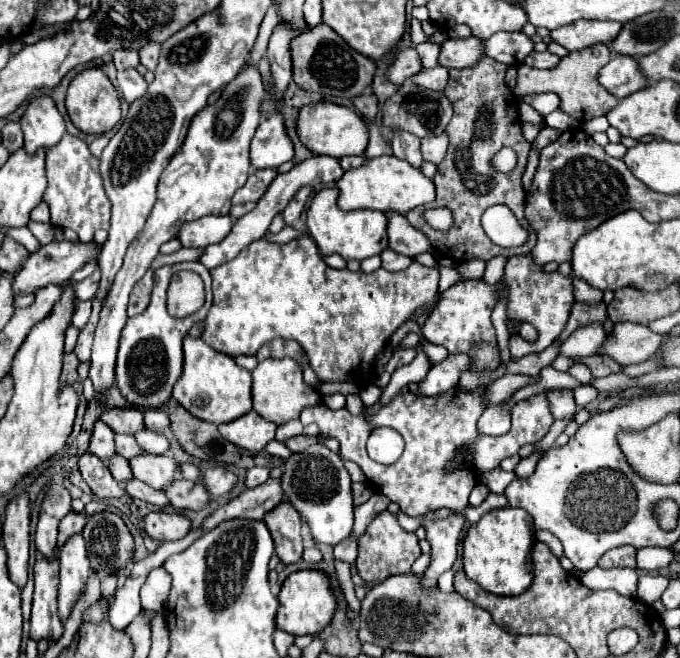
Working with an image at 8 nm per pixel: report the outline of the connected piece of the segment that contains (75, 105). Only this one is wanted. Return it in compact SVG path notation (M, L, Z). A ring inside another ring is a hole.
M90 68L80 72L68 86L66 94L66 110L72 124L82 130L84 134L106 134L110 132L120 120L120 98L108 76L102 68Z

